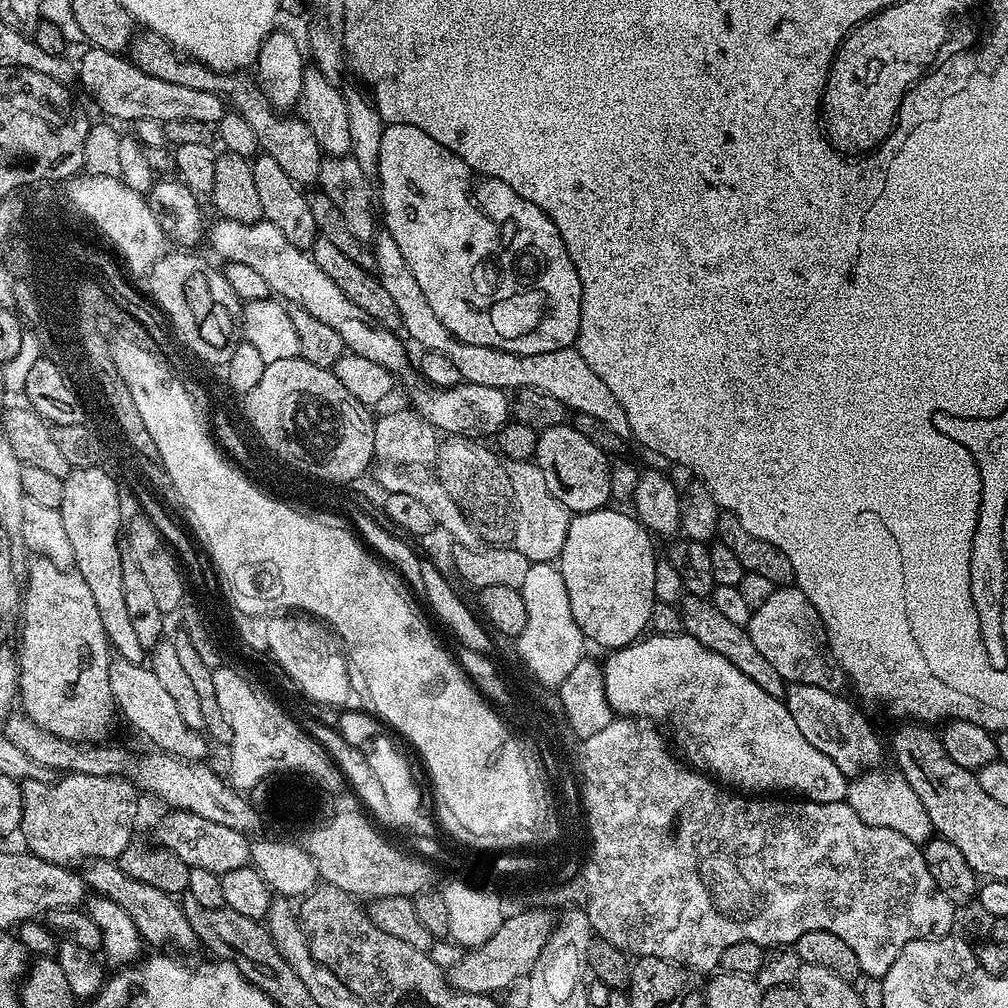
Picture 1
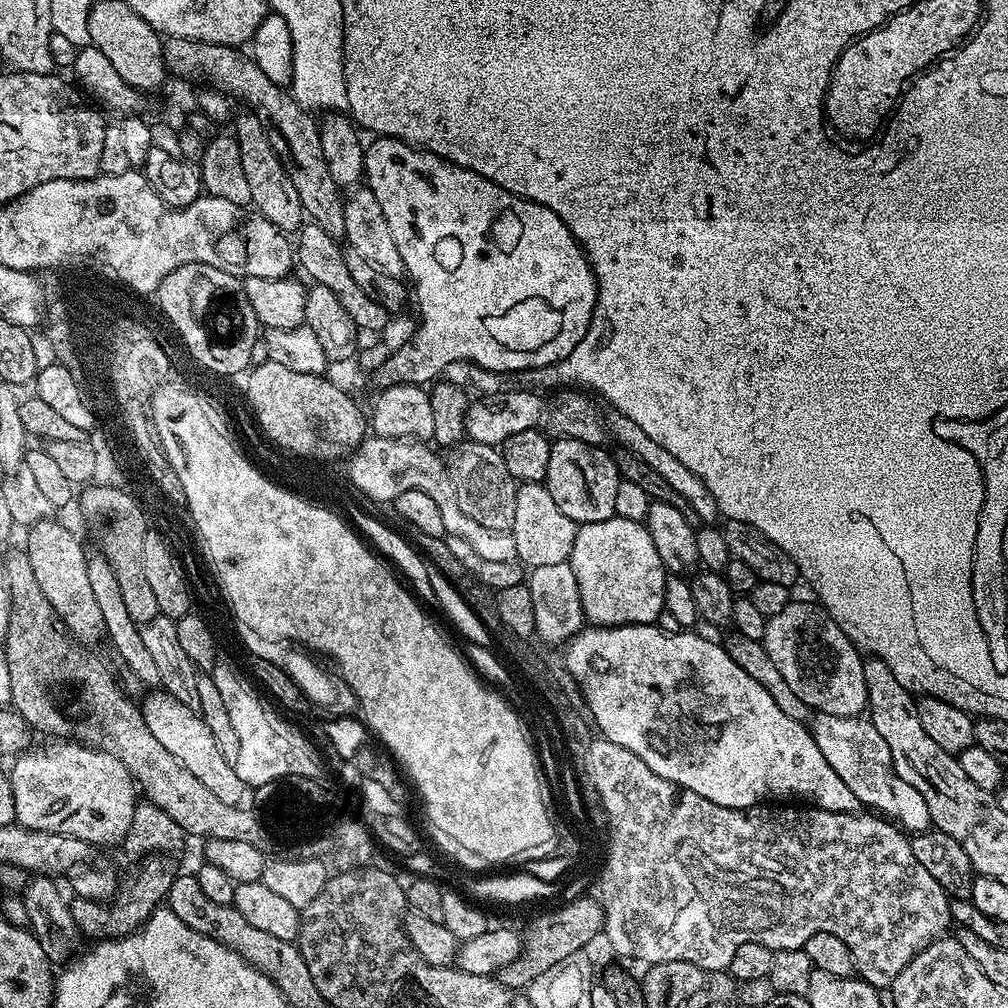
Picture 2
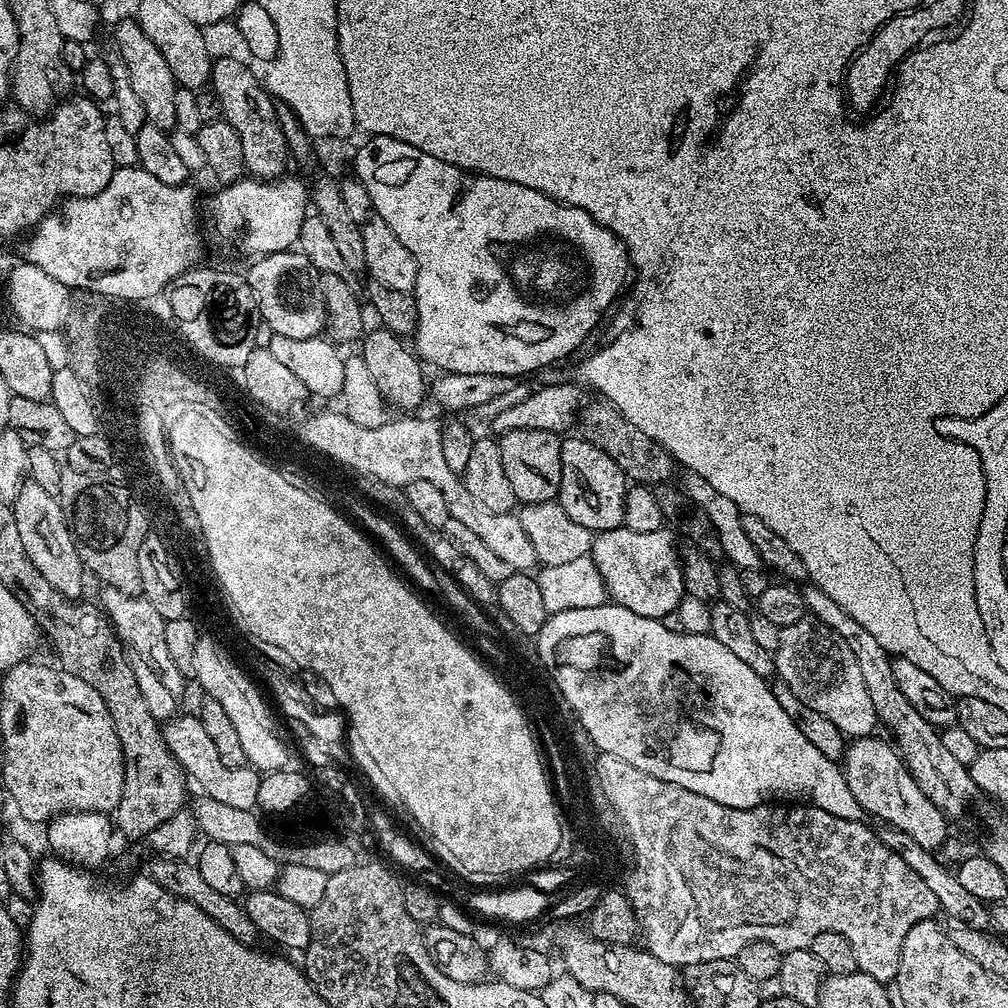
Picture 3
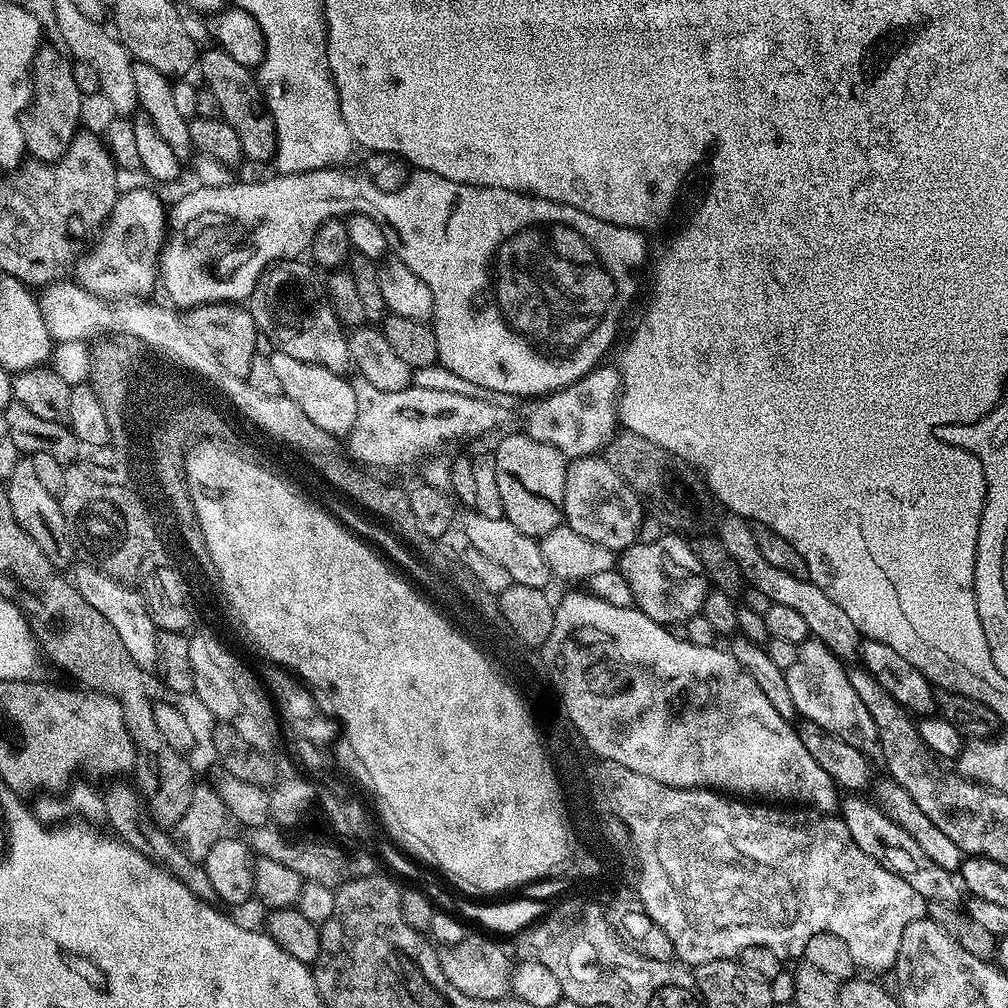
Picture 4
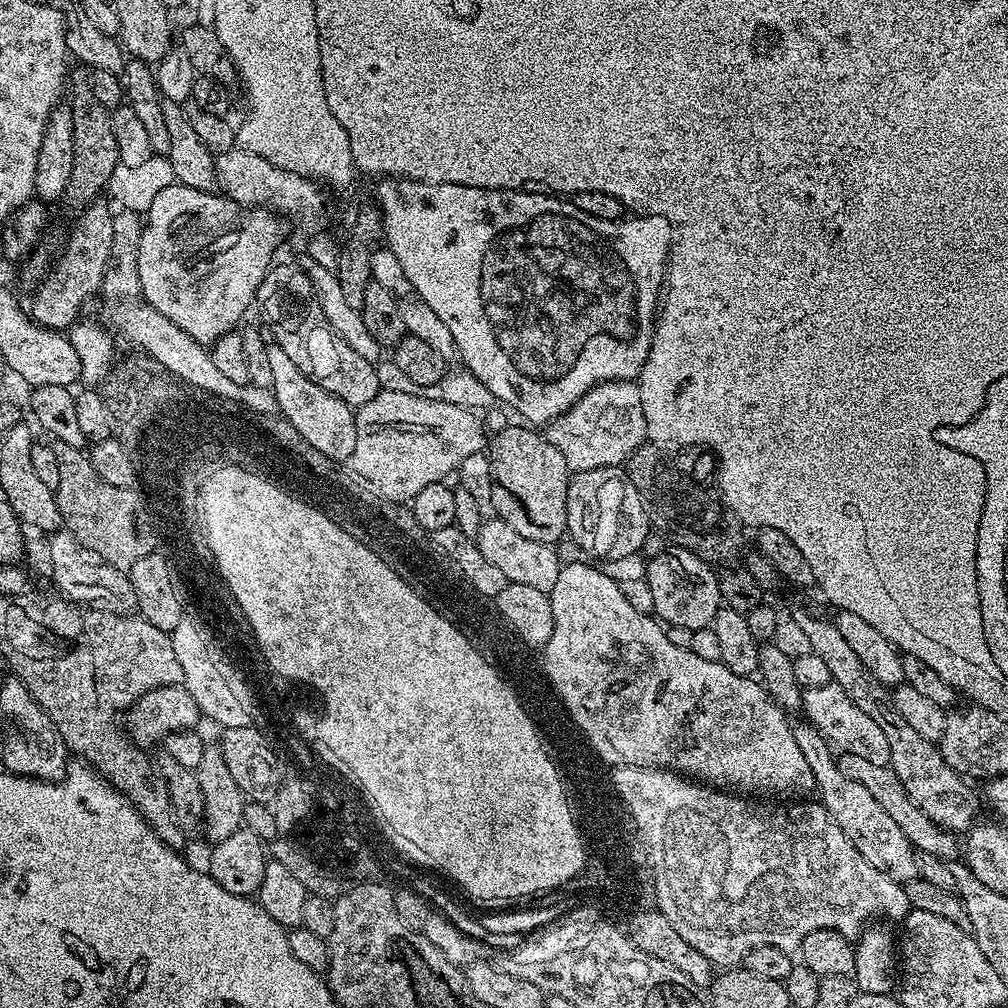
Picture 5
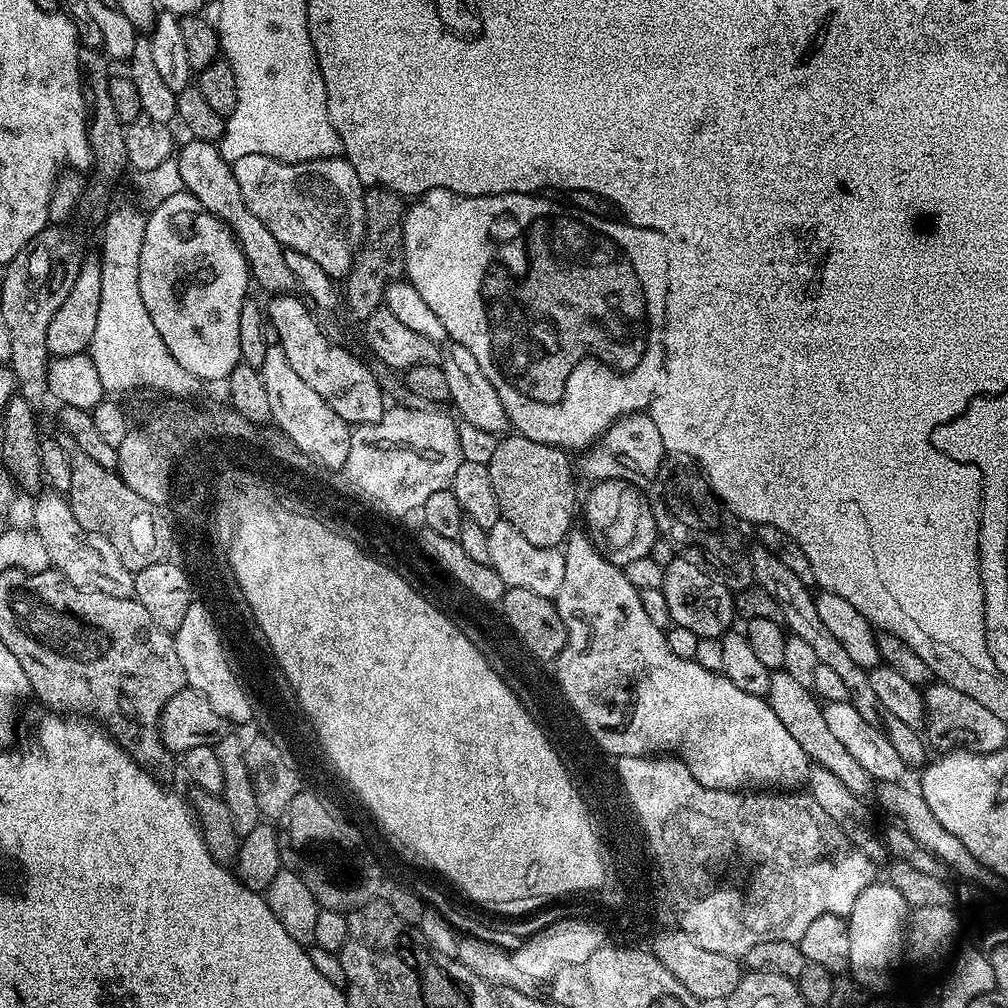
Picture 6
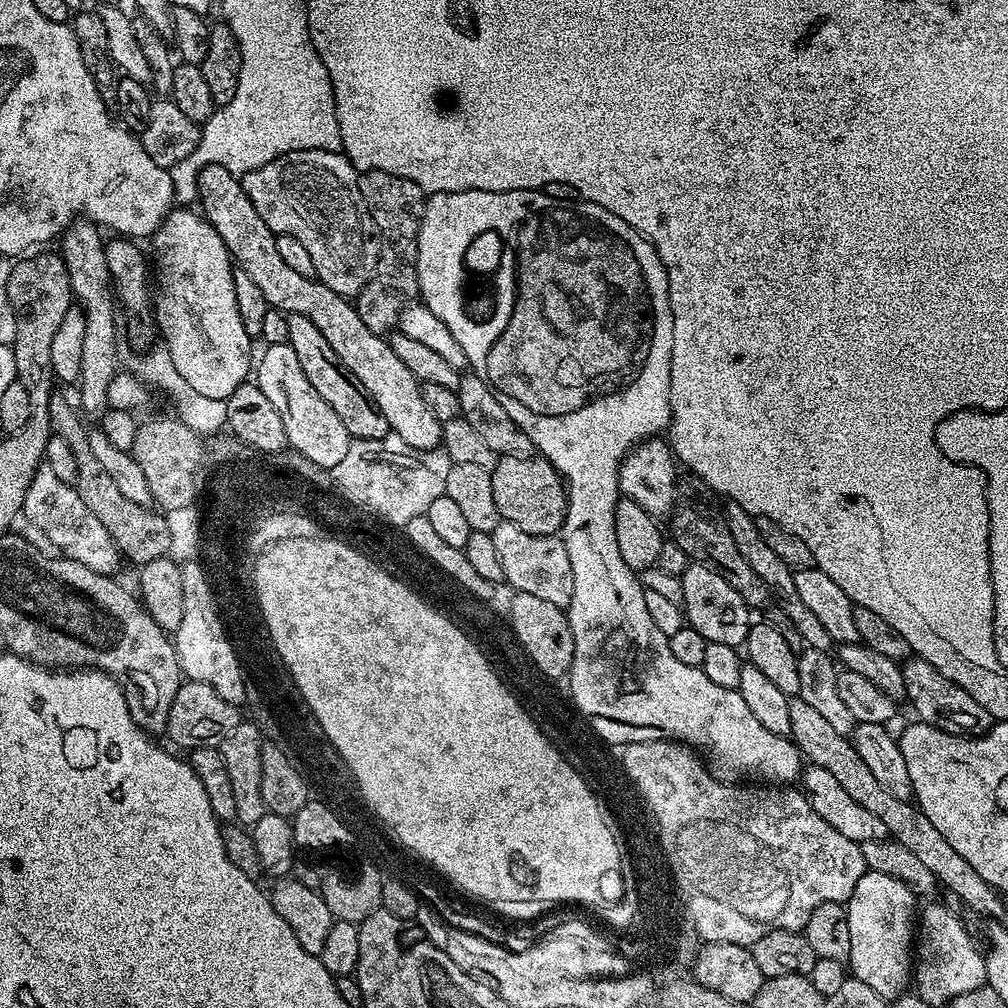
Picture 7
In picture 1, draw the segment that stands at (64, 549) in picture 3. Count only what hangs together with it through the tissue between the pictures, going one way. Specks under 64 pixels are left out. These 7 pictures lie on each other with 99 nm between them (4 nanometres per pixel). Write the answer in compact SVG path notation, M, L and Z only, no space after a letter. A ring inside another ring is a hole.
M33 555L26 564L26 583L22 588L22 621L24 626L20 630L20 652L18 648L18 663L20 665L20 695L18 697L19 707L23 715L30 717L42 730L50 730L63 740L74 740L77 742L104 742L109 739L108 731L112 728L112 715L117 715L116 701L112 698L110 682L112 681L112 670L110 667L110 645L106 638L106 630L102 630L102 618L98 614L98 605L90 595L90 586L86 586L83 578L74 570L59 568L54 562L50 562L44 556Z

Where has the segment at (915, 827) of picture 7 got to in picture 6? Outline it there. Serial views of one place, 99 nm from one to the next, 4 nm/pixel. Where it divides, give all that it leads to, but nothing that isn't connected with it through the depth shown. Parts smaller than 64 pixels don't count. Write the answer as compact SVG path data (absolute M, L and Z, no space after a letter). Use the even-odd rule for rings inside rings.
M772 673L770 680L770 690L766 697L774 714L778 720L782 722L782 726L786 727L790 736L798 742L798 746L809 758L809 761L815 767L830 770L830 774L834 774L834 778L838 778L838 782L842 782L842 786L846 786L846 790L850 790L854 795L861 798L870 797L874 792L874 781L872 775L862 767L853 755L849 754L846 747L841 744L839 739L833 735L828 723L826 723L823 705L819 702L817 695L809 688L795 680L781 676L779 673Z

